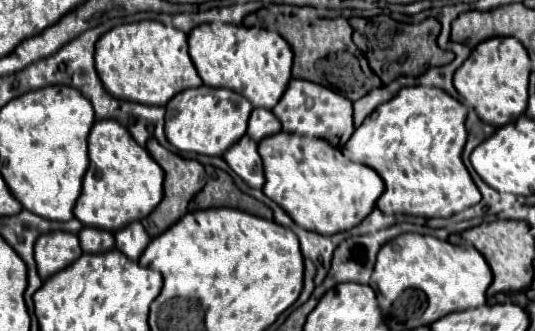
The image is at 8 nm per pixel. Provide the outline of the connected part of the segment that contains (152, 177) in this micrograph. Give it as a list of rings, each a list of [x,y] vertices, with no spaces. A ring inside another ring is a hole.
[[[102,119],[92,125],[88,135],[88,157],[90,167],[74,207],[74,217],[82,221],[82,225],[114,233],[132,221],[144,219],[162,201],[162,167],[156,165],[150,153],[140,147],[118,121]]]

